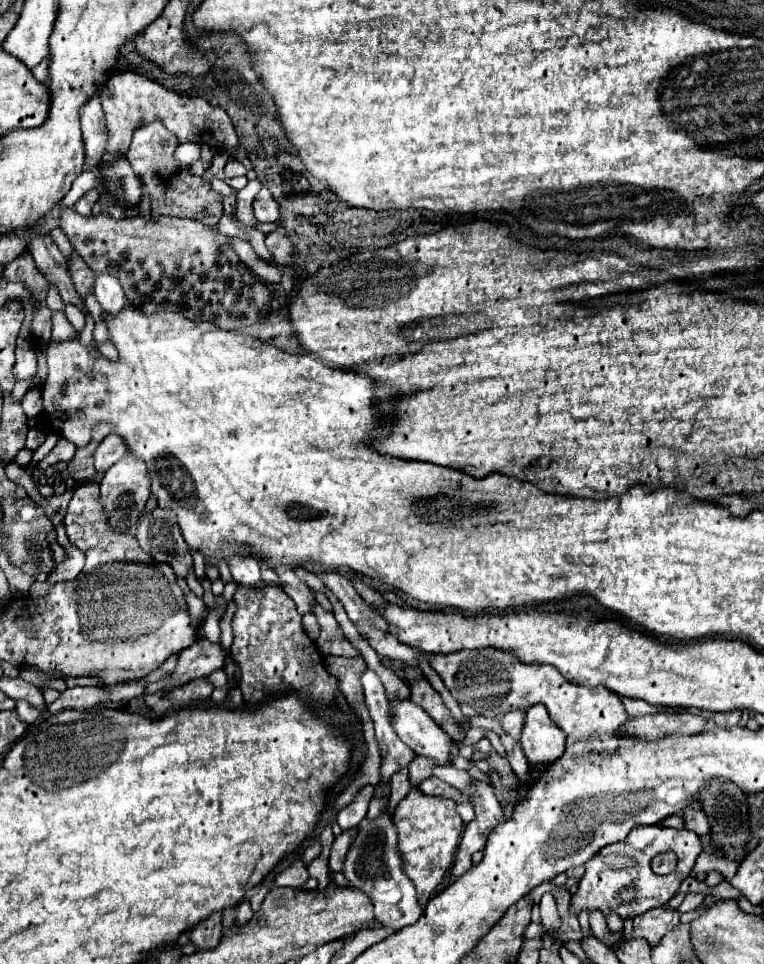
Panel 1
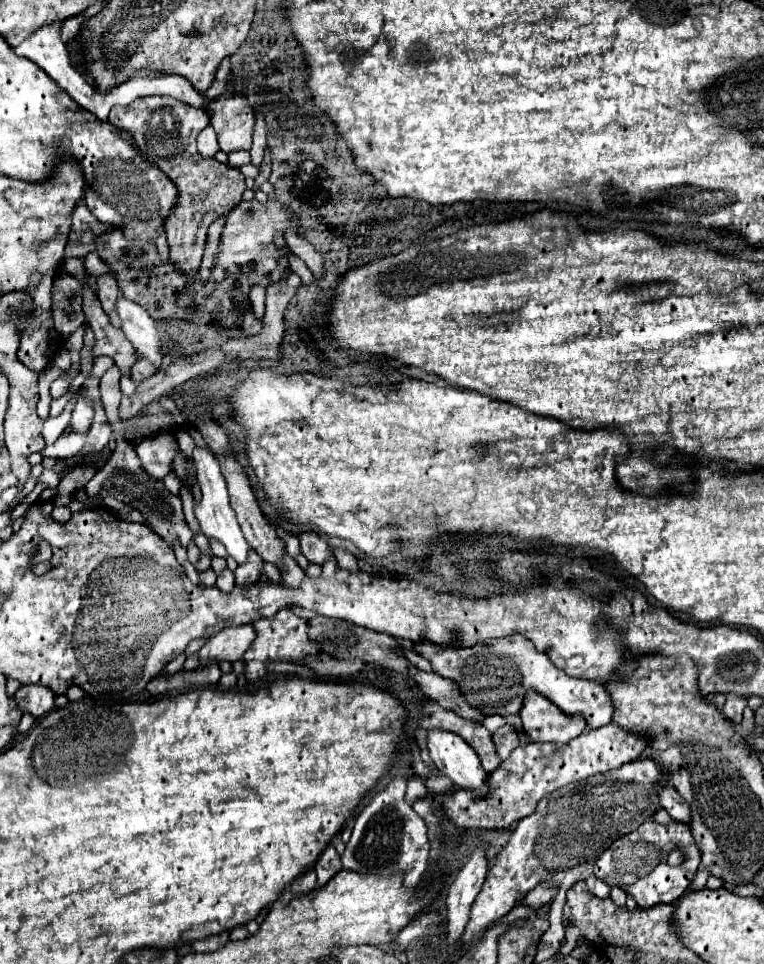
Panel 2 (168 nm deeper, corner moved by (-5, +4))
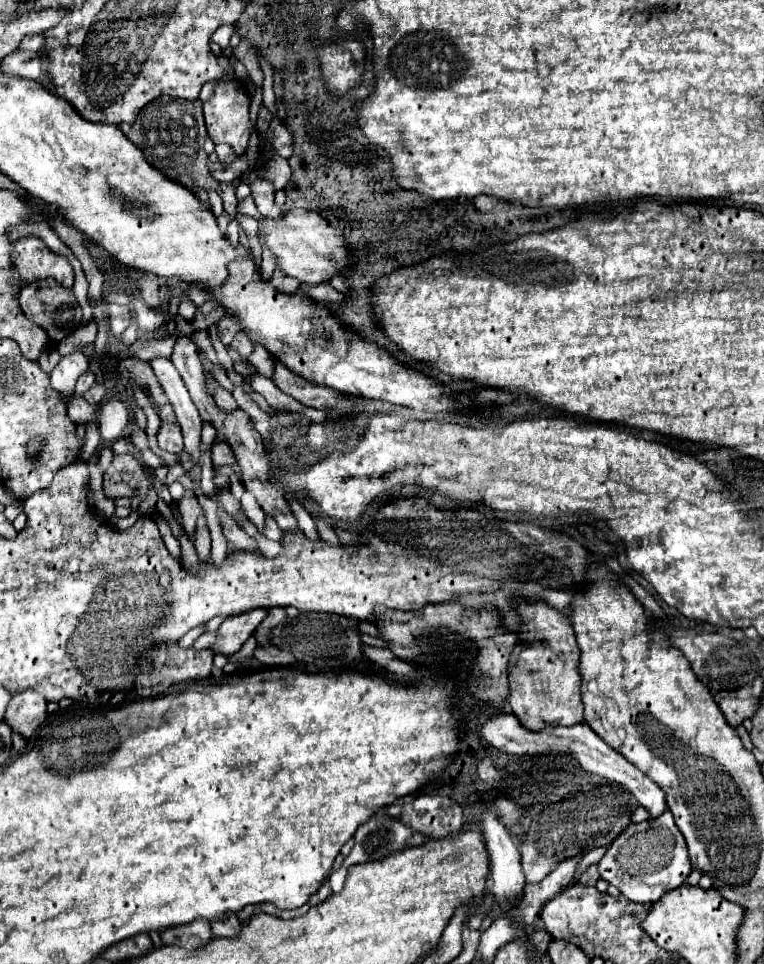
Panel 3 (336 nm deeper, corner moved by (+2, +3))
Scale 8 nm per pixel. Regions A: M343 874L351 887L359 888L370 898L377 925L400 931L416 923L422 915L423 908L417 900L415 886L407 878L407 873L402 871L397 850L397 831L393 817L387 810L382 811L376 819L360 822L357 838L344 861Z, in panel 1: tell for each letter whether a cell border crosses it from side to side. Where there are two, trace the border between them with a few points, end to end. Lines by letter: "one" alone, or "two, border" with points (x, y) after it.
A: one

